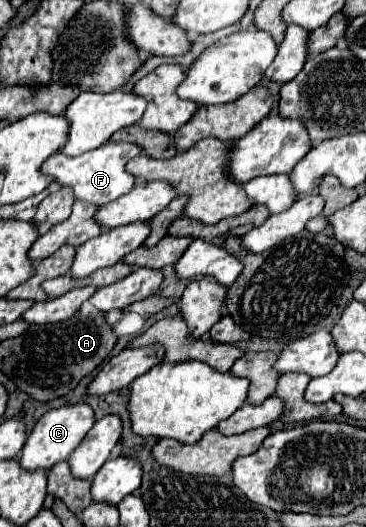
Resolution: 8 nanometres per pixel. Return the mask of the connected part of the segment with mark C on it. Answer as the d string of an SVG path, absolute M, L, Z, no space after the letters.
M77 403L77 405L63 405L59 409L51 409L47 411L33 427L31 435L27 437L27 443L21 451L21 467L23 469L51 469L55 463L65 461L75 449L77 445L83 441L83 437L89 433L89 429L95 423L95 415L93 409L85 403Z

